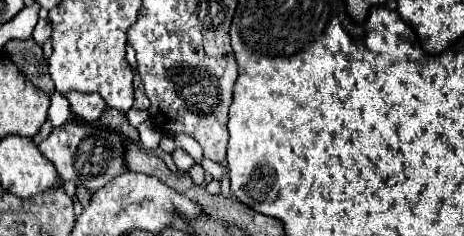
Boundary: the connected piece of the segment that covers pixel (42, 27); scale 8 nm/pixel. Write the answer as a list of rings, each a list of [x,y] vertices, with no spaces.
[[[39,19],[32,33],[32,37],[39,45],[43,45],[51,37],[51,32],[52,29],[49,22]]]

